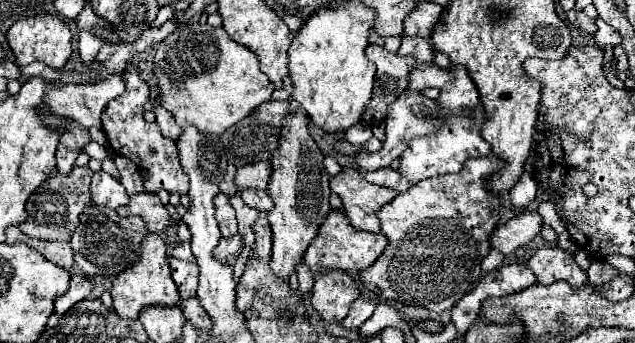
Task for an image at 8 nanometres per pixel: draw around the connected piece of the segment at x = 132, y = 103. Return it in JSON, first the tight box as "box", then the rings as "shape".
{"box":[102,66,188,194],"shape":[[[130,66],[130,68],[132,70],[122,72],[122,78],[126,82],[124,94],[114,98],[112,102],[108,102],[106,110],[102,112],[102,130],[106,132],[106,138],[108,138],[108,142],[116,154],[126,156],[134,164],[138,164],[138,168],[144,174],[144,186],[146,188],[166,188],[168,192],[186,194],[188,192],[188,178],[184,176],[178,154],[172,152],[172,140],[168,140],[160,134],[158,124],[148,126],[144,122],[142,104],[150,96],[148,84],[140,78],[140,72],[136,66]]]}

